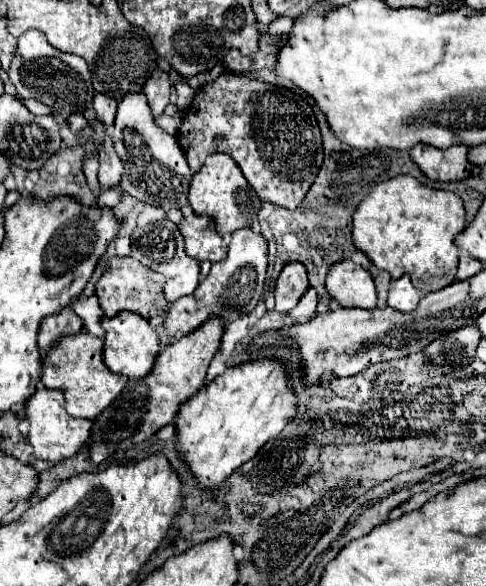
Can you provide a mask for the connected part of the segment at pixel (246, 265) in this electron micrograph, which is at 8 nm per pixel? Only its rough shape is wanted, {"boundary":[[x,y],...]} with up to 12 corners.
{"boundary":[[235,231],[197,291],[169,305],[179,339],[213,315],[229,323],[263,295],[267,239]]}

